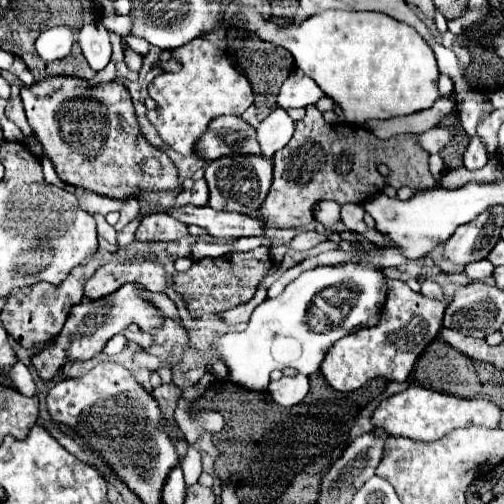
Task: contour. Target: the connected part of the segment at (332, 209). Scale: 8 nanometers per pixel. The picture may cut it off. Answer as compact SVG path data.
M319 202L315 206L315 218L323 222L327 230L341 228L341 206L335 202Z

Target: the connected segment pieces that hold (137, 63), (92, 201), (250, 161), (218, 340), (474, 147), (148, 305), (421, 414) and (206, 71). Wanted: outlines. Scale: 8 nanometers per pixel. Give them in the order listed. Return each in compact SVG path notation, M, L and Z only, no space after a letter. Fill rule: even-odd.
M125 48L125 62L127 62L127 66L129 66L129 70L135 70L135 72L139 72L141 70L141 64L143 64L143 56L139 54L139 52L135 52L133 48Z
M73 192L79 198L79 204L83 210L87 210L89 214L109 214L111 210L121 210L121 206L125 206L127 200L115 200L115 198L107 198L107 196L99 196L99 194L83 194L83 192Z
M223 156L213 160L205 168L205 180L209 186L209 206L223 212L239 212L253 216L263 204L273 178L273 164L267 156Z
M345 262L337 266L317 266L303 272L293 280L283 294L277 298L267 298L259 304L243 332L215 334L211 348L229 368L229 380L249 388L267 390L269 374L279 368L297 368L302 374L313 374L319 370L327 350L343 336L379 322L379 312L385 302L383 272L367 262ZM331 286L339 286L347 296L339 296L337 308L327 302L329 308L315 304L315 298Z
M475 134L471 140L469 140L469 146L465 150L465 168L467 170L479 170L487 164L489 156L487 156L487 150L485 150L485 144L483 140Z
M129 282L123 284L119 290L115 290L109 296L103 296L99 300L83 300L75 308L71 308L69 318L61 330L61 334L53 340L53 346L47 346L39 354L33 356L33 366L37 368L39 376L43 380L49 380L55 376L55 372L67 362L77 362L77 360L87 360L103 352L105 344L119 332L123 332L131 322L135 322L143 332L157 332L163 328L165 318L161 316L159 308L143 296L147 292L141 284Z
M409 386L407 390L383 400L377 406L377 410L373 412L373 424L389 432L391 436L403 436L419 442L435 442L443 438L447 432L471 424L495 428L499 426L499 416L501 416L501 408L495 402L481 398L467 400L467 398L441 394L423 386Z
M195 38L183 48L173 50L183 68L175 74L161 72L149 84L149 96L157 102L157 108L147 112L149 122L159 130L161 140L179 154L191 154L197 138L215 116L235 114L241 116L253 104L251 84L241 76L231 60L209 40Z

